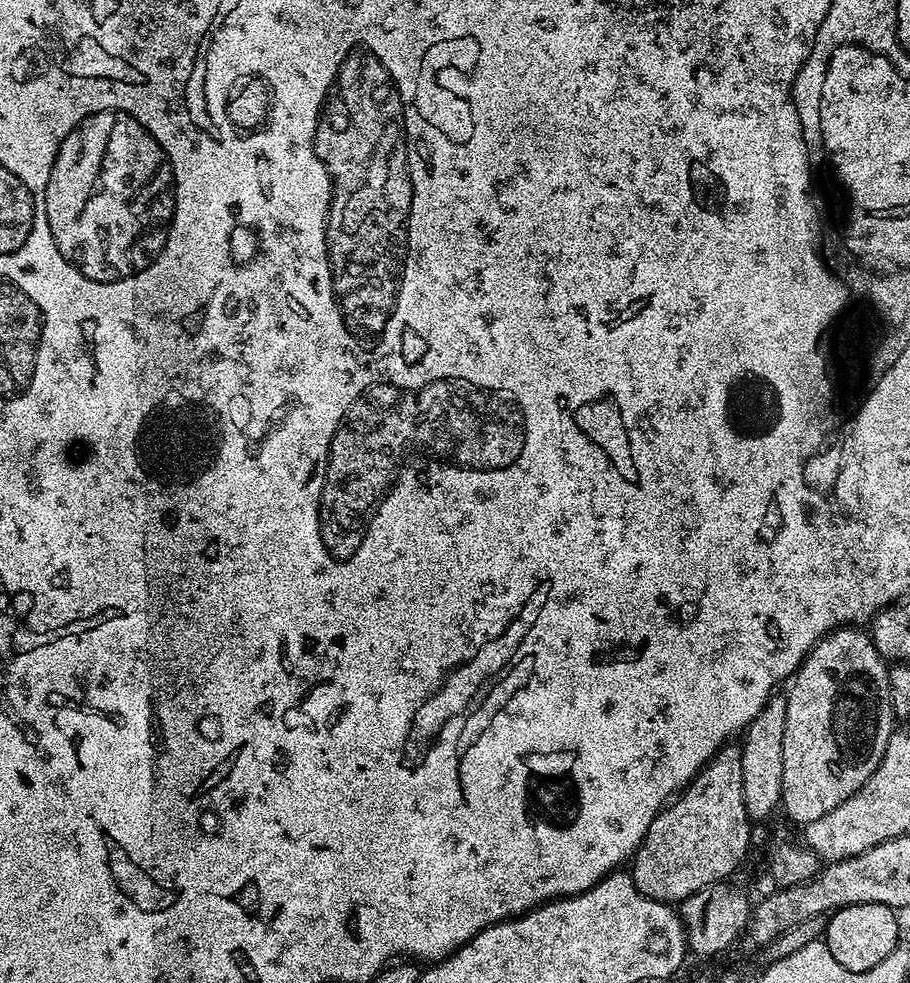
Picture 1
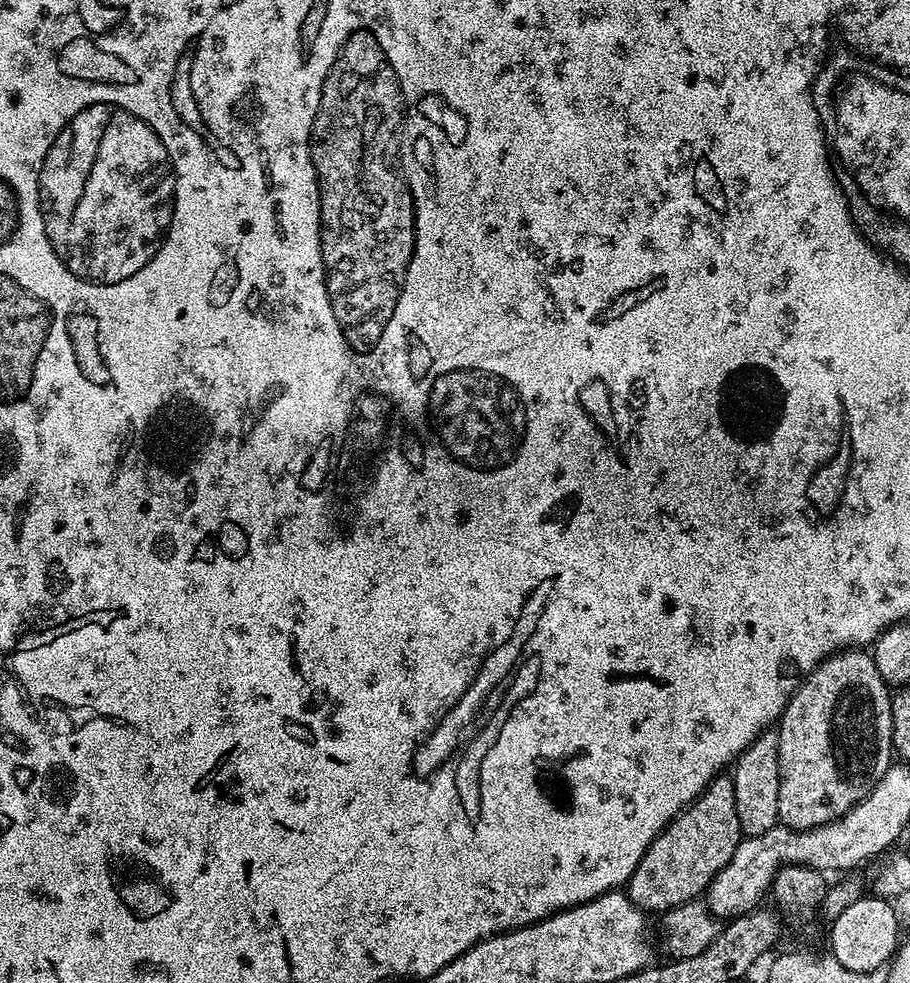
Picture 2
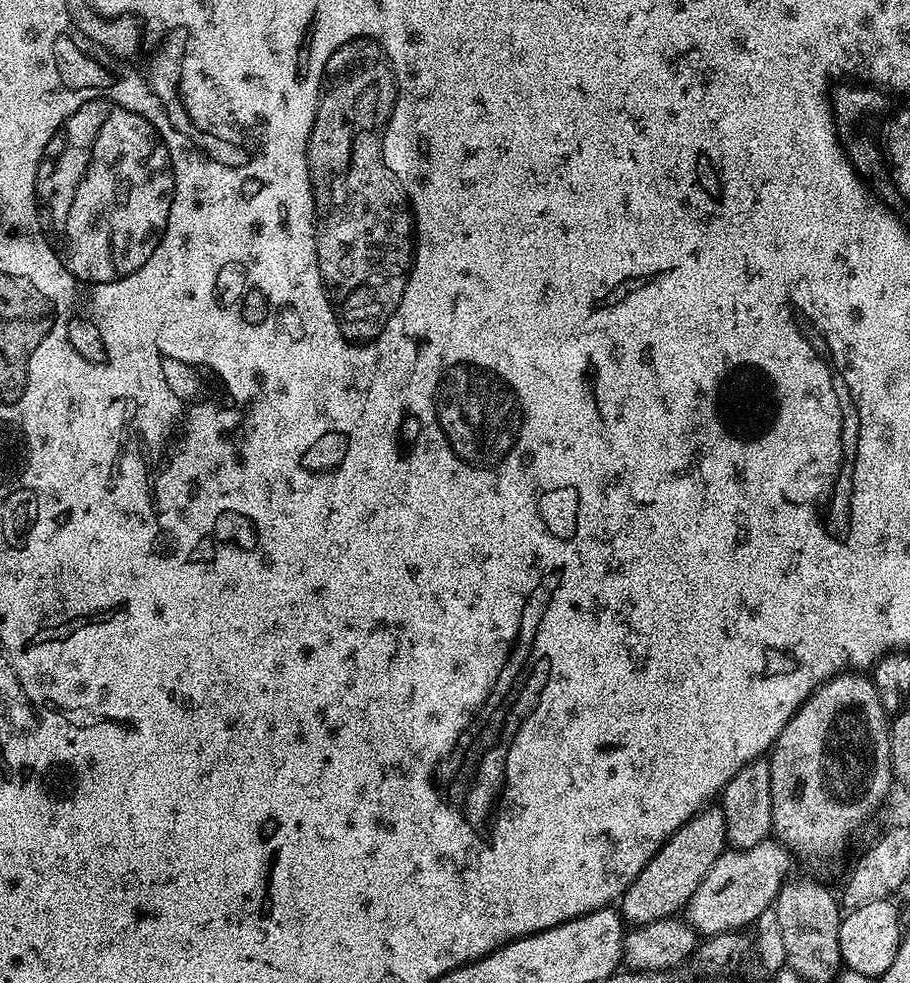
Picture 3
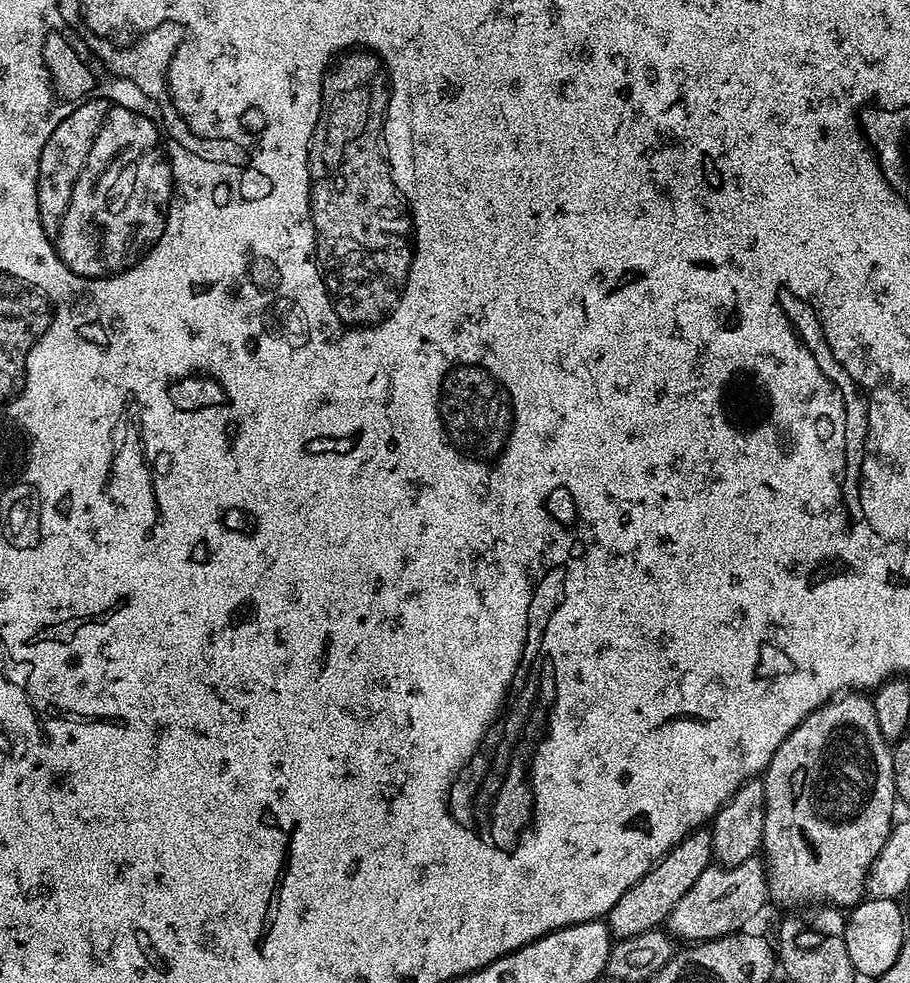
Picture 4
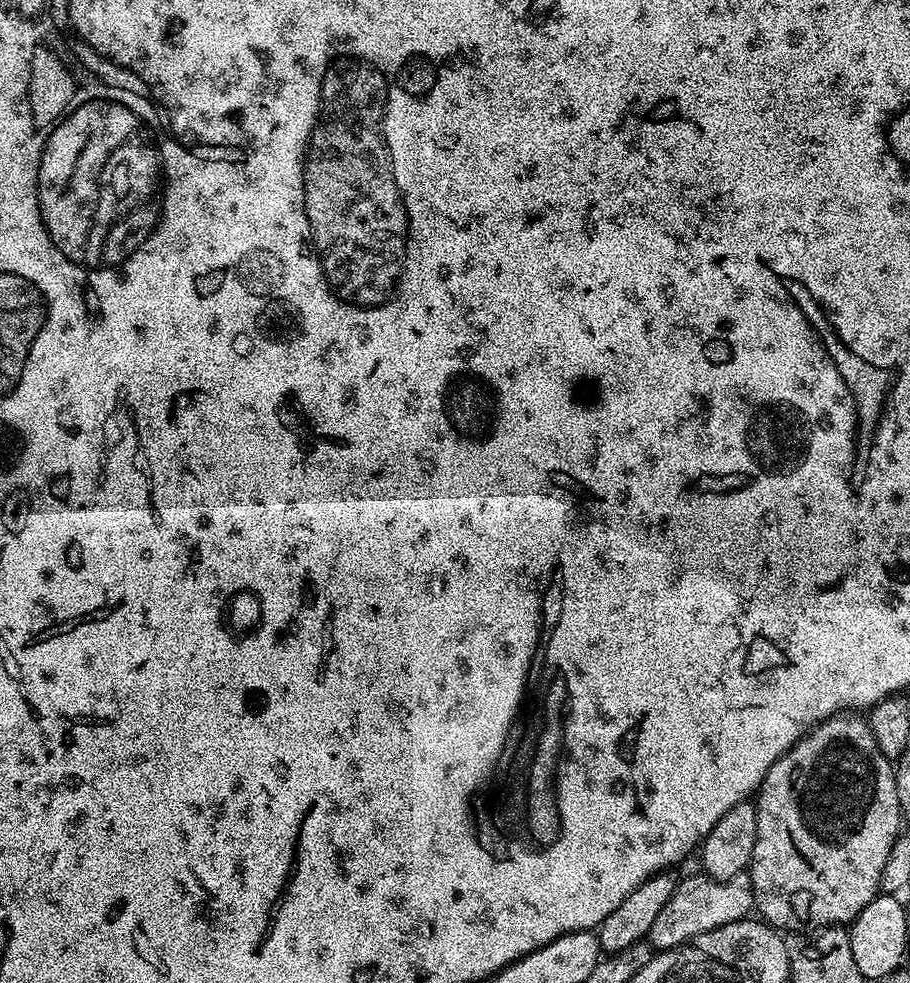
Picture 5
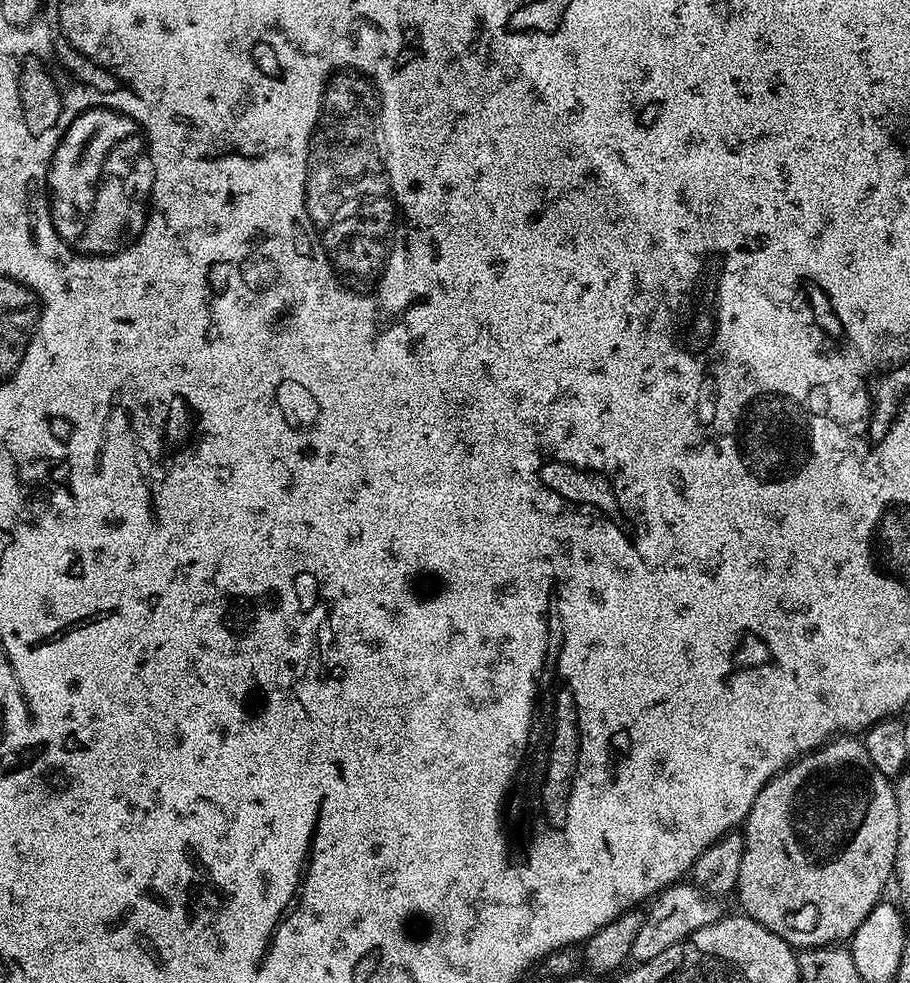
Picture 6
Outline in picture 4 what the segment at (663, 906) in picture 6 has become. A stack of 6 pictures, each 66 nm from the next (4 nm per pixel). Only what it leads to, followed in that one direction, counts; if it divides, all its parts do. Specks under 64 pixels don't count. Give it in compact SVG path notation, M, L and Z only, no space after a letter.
M753 858L731 866L709 866L706 870L702 870L698 882L694 882L694 886L690 886L686 894L682 894L678 906L674 906L674 910L667 918L666 928L673 937L681 936L684 942L699 942L713 940L719 936L731 936L734 932L747 929L751 925L748 923L763 910L764 903L767 905L769 900L768 874L763 859Z

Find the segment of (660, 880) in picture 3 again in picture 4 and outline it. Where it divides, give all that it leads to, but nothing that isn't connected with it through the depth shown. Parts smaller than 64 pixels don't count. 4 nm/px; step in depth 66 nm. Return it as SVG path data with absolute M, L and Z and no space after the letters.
M697 830L676 847L671 848L666 855L654 865L646 875L638 878L618 902L609 910L606 923L616 940L625 940L634 934L646 934L646 930L660 928L667 921L674 906L682 899L682 894L698 882L702 870L706 870L712 863L712 834L708 830Z

